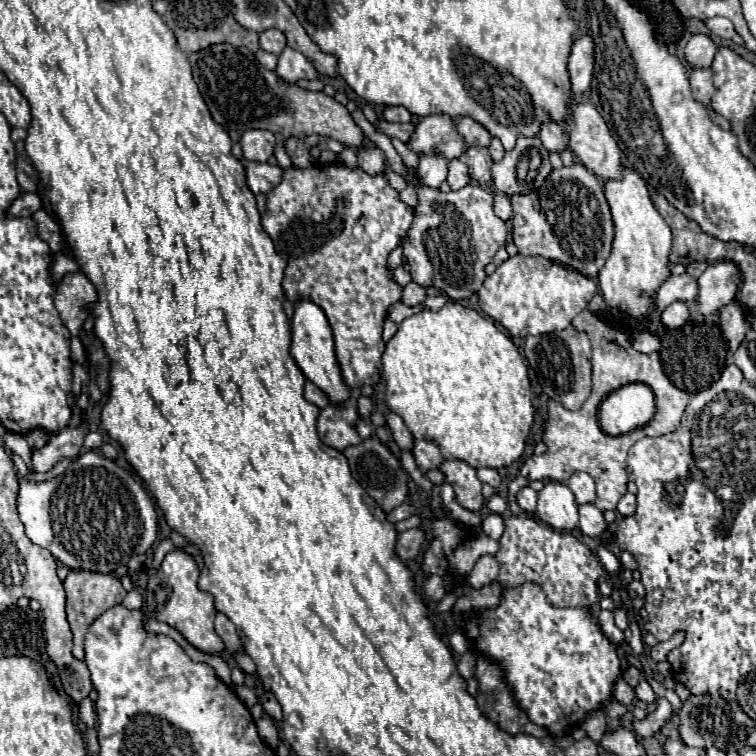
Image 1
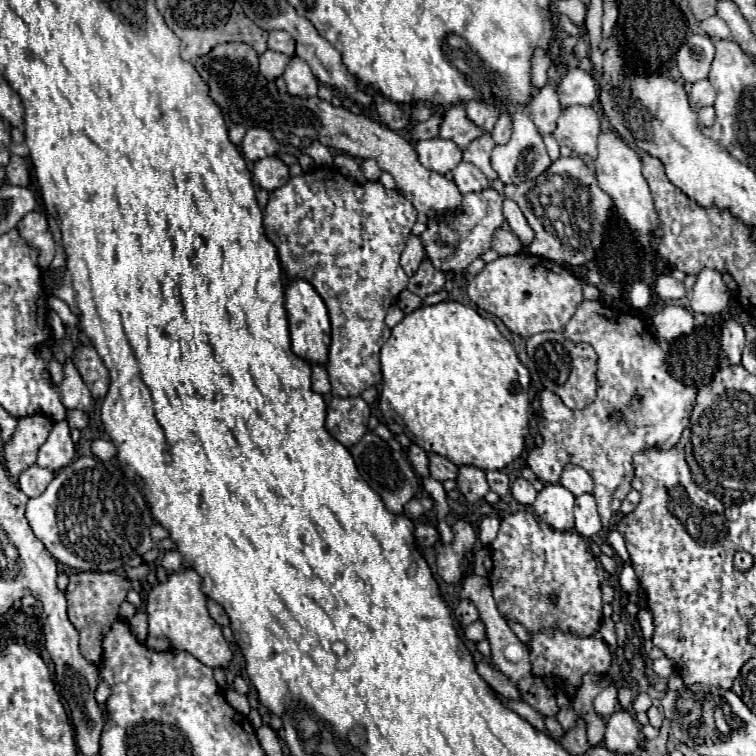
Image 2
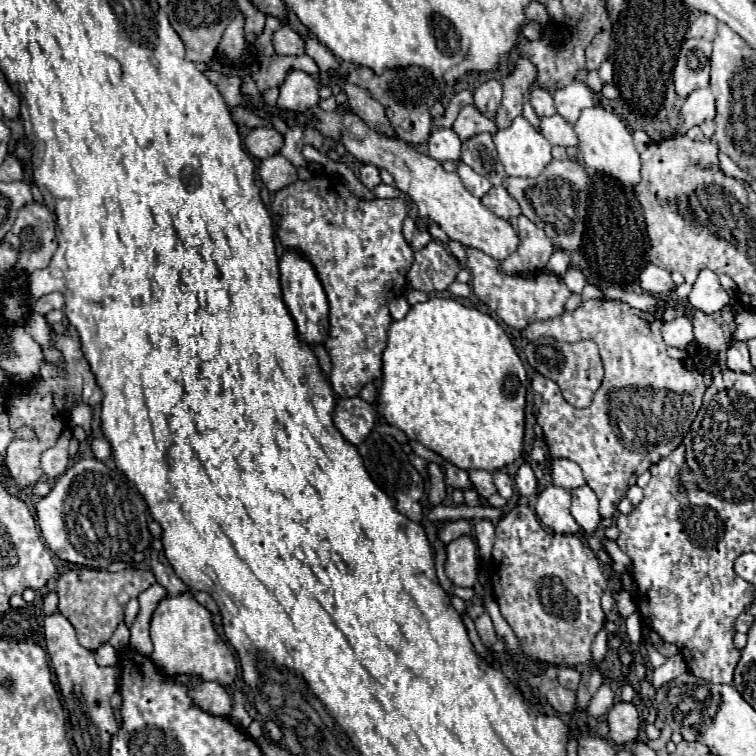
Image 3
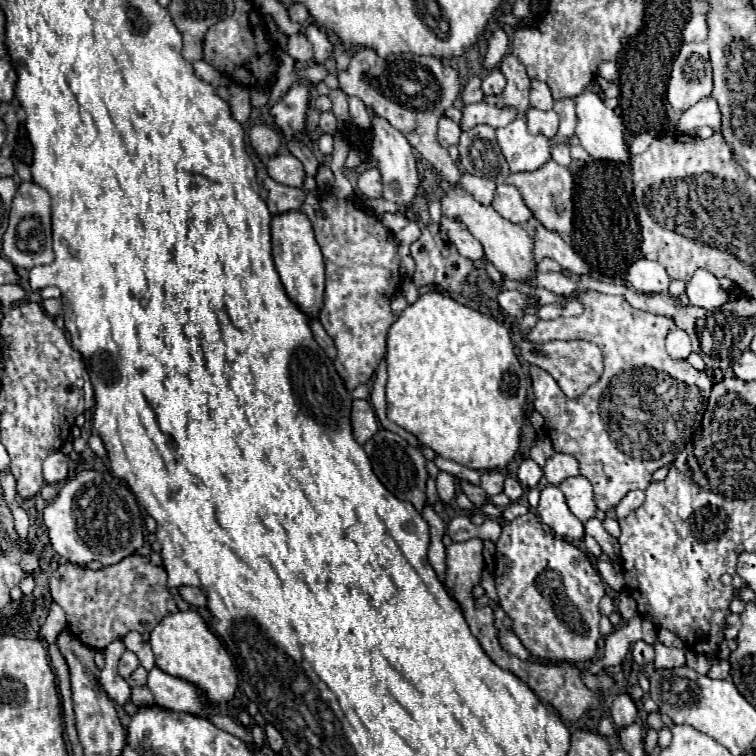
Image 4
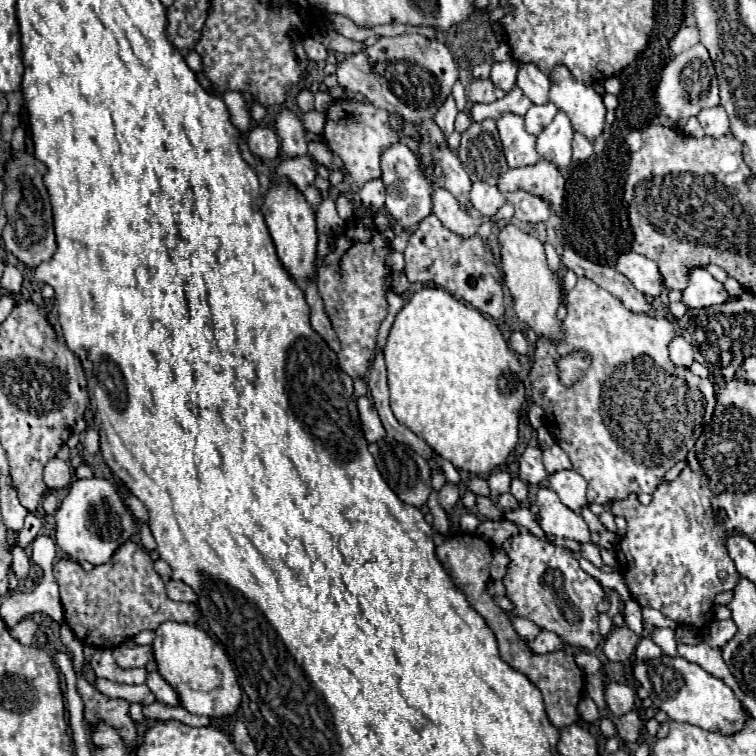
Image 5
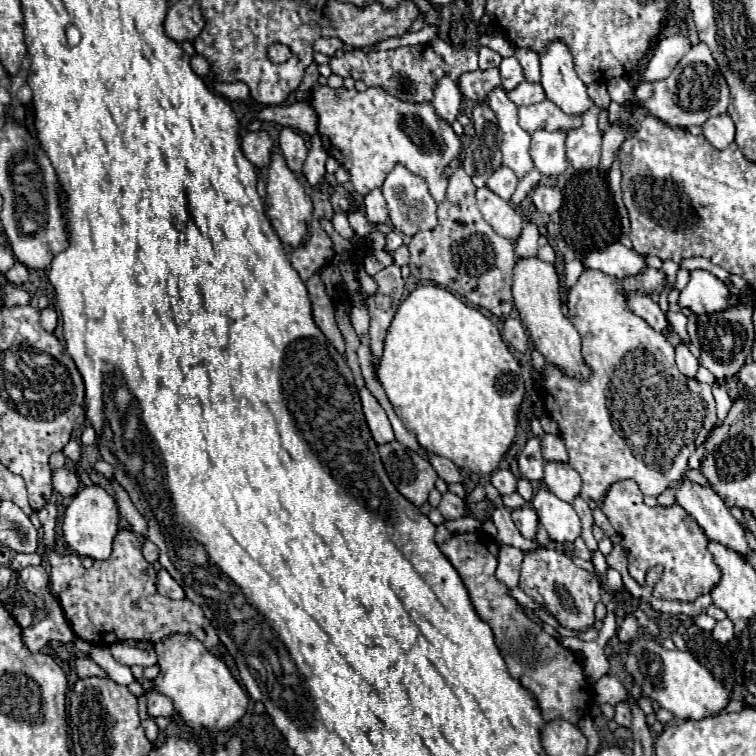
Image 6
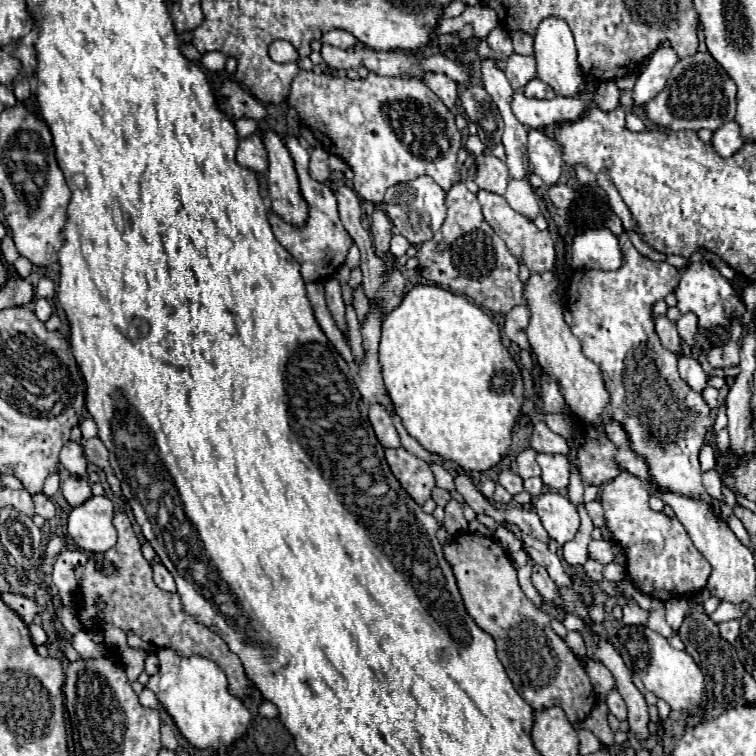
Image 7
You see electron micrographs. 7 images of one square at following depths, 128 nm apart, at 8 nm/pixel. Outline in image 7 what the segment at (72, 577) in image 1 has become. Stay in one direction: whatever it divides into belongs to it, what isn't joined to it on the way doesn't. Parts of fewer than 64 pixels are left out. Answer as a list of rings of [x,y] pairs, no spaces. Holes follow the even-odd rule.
[[[122,510],[114,512],[114,528],[118,532],[116,546],[110,548],[108,552],[90,554],[86,566],[76,568],[76,580],[80,584],[80,596],[82,596],[82,606],[78,608],[78,616],[84,628],[86,630],[100,628],[94,600],[102,598],[106,602],[104,618],[112,622],[114,626],[122,628],[124,632],[134,630],[144,642],[152,644],[154,648],[172,648],[178,656],[188,658],[188,656],[198,654],[216,662],[228,678],[230,694],[240,700],[250,696],[252,684],[246,678],[240,658],[228,650],[228,646],[218,634],[204,628],[202,624],[196,624],[196,620],[192,620],[192,616],[188,616],[180,608],[180,596],[176,592],[164,592],[162,588],[154,584],[152,566],[140,552],[140,540],[134,534],[132,522],[126,516],[126,512]]]

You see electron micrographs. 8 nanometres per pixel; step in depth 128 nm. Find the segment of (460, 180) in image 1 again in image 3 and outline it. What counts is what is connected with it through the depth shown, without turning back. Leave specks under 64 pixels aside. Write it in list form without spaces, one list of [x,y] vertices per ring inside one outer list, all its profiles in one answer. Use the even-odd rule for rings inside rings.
[[[460,162],[460,166],[458,166],[458,176],[460,176],[460,180],[464,182],[464,186],[468,188],[468,192],[472,192],[476,198],[482,198],[490,188],[492,188],[492,184],[488,182],[488,178],[486,176],[480,176],[480,174],[476,174],[472,168],[468,168],[468,166],[464,166],[462,162]]]

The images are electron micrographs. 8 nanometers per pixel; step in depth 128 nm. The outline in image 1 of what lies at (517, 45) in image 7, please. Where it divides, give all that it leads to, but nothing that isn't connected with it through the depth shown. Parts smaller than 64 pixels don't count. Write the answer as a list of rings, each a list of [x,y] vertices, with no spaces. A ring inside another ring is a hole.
[[[554,120],[542,122],[538,136],[548,152],[562,152],[568,146],[568,132],[564,132]]]

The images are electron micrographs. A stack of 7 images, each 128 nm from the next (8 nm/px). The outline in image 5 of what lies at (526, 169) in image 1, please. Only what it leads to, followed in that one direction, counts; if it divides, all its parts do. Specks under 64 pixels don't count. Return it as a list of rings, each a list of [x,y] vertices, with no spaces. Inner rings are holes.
[[[504,114],[496,120],[500,140],[504,146],[504,154],[510,168],[532,166],[540,160],[536,156],[536,138],[524,130],[524,118],[516,114]]]

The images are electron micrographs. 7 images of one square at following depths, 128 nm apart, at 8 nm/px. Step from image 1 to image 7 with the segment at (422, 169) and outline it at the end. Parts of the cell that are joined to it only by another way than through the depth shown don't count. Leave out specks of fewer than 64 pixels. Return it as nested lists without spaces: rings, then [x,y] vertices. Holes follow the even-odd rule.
[[[424,72],[424,82],[448,108],[454,108],[454,102],[458,98],[458,84],[454,80],[450,80],[446,74]]]

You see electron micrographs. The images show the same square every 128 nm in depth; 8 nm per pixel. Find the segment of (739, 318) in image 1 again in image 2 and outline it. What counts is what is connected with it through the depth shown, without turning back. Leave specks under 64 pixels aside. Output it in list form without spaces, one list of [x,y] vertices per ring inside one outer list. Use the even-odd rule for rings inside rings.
[[[730,318],[726,326],[722,328],[722,350],[726,352],[728,360],[732,364],[740,364],[742,358],[742,348],[744,348],[744,328],[736,318]]]

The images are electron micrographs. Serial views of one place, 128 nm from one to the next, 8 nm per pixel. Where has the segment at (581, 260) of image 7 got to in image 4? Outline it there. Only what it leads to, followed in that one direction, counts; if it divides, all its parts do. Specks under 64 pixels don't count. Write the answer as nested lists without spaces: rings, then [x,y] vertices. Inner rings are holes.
[[[638,258],[636,262],[632,262],[626,272],[626,282],[630,282],[638,292],[644,294],[660,294],[670,286],[670,278],[664,266],[646,258]]]

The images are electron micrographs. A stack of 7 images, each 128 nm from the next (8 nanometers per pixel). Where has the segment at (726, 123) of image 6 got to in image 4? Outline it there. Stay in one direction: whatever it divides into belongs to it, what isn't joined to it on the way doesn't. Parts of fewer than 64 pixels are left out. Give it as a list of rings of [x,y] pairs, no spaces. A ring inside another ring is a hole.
[[[706,98],[706,100],[700,100],[698,104],[694,104],[688,112],[684,112],[680,116],[676,130],[682,134],[692,134],[700,126],[710,126],[712,130],[720,130],[720,118],[722,118],[722,114],[720,114],[716,100]]]

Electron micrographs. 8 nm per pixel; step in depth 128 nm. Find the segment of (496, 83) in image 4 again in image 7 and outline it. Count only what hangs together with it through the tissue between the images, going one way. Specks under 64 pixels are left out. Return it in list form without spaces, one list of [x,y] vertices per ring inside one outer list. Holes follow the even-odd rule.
[[[512,54],[508,58],[508,66],[504,72],[506,72],[506,78],[510,80],[512,88],[522,90],[536,76],[536,60],[534,60],[534,56]]]

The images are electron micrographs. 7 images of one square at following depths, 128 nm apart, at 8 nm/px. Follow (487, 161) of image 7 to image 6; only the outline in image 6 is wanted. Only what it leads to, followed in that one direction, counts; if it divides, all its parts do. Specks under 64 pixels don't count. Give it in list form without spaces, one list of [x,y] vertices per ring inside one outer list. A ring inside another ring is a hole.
[[[500,166],[500,168],[486,180],[486,186],[488,186],[494,194],[498,194],[500,198],[504,198],[504,200],[508,200],[508,198],[514,194],[516,184],[518,184],[518,178],[516,178],[516,174],[514,174],[508,166]]]

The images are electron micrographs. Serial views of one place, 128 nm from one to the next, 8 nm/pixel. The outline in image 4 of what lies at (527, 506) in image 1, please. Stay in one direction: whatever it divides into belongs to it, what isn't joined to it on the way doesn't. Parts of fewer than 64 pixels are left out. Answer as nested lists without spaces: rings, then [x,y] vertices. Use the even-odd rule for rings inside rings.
[[[526,458],[520,468],[518,468],[518,480],[524,488],[536,488],[538,482],[542,478],[542,468],[532,460],[532,458]]]

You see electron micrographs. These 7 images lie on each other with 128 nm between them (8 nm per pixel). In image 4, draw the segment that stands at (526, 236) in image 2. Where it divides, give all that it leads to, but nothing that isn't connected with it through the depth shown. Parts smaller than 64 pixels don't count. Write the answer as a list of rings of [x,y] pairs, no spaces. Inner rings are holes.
[[[544,226],[536,228],[534,252],[536,252],[536,260],[552,258],[562,266],[562,270],[568,270],[570,274],[576,276],[590,274],[590,266],[556,232],[546,230]]]

